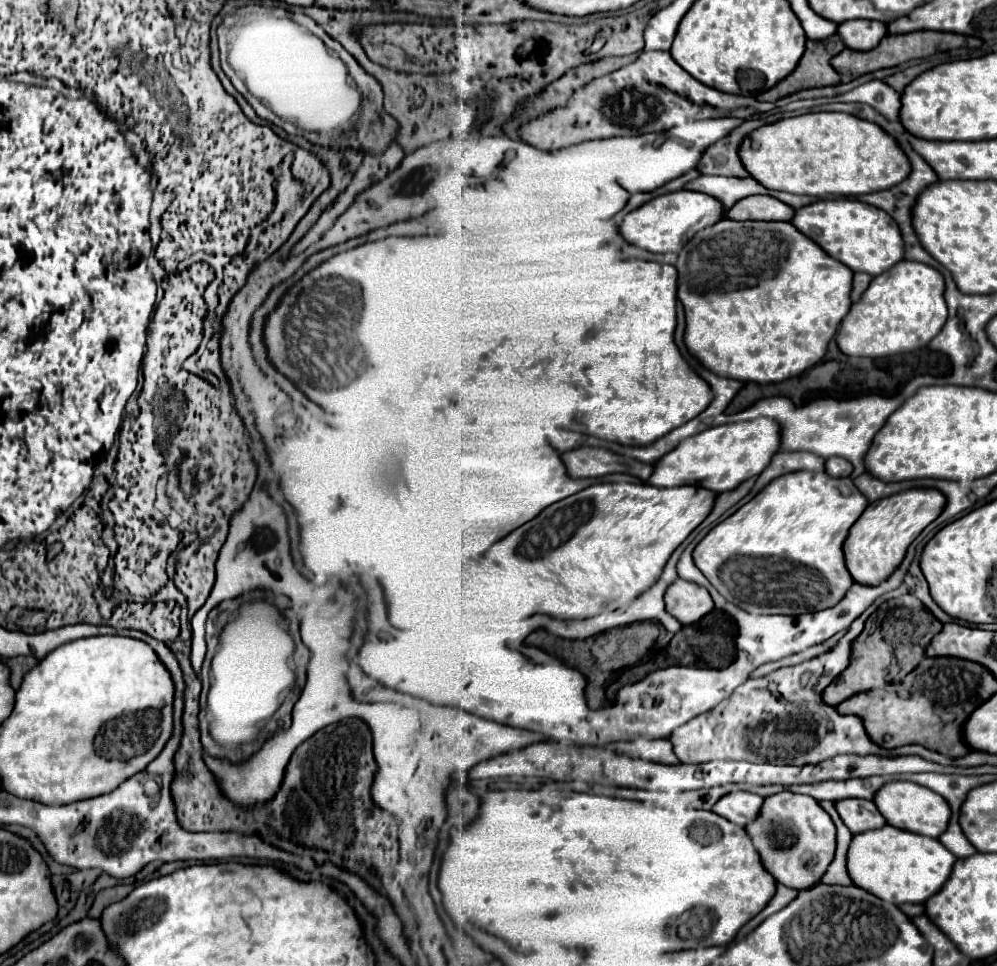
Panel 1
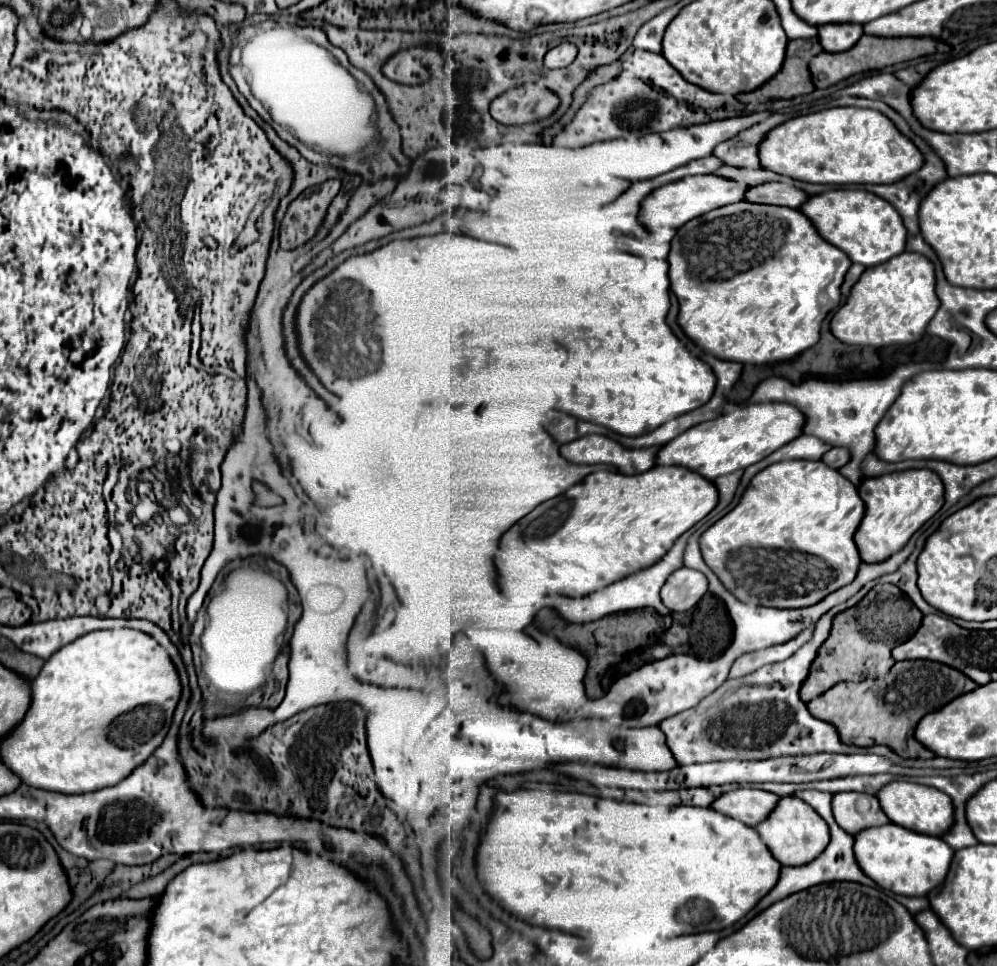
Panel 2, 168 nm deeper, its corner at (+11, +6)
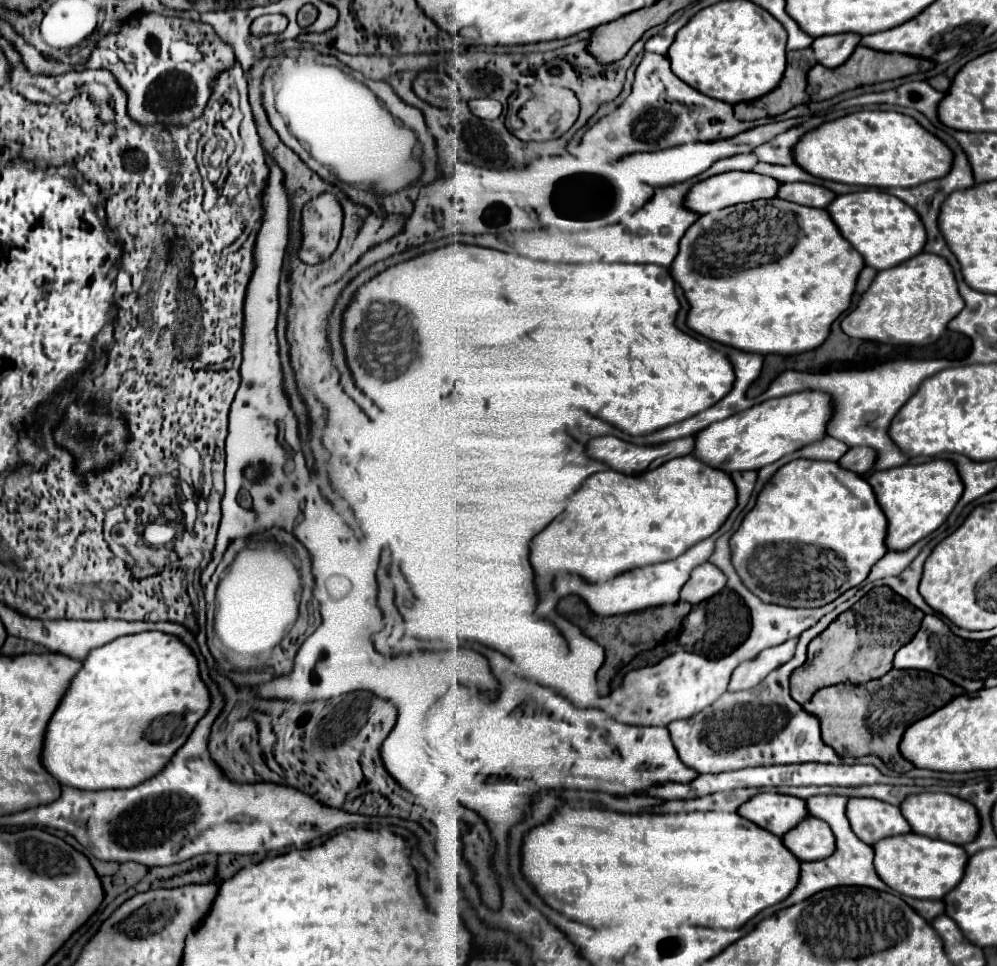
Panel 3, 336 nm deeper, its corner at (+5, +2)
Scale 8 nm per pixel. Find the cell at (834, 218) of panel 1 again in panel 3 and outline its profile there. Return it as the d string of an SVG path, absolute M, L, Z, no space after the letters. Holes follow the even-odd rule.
M856 191L848 195L838 195L828 211L838 225L840 233L852 243L852 247L864 257L866 265L874 269L890 269L900 265L902 261L922 253L926 243L926 231L920 215L912 211L904 201L888 195L884 191Z

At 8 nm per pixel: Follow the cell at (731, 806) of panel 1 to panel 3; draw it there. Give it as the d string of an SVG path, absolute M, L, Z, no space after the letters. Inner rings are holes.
M758 793L738 809L738 815L782 837L808 817L806 801L780 793Z

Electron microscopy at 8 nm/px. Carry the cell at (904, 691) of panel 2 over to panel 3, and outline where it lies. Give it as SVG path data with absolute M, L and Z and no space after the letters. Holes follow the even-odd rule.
M892 669L882 679L874 679L864 685L824 687L822 691L816 691L816 695L802 707L810 715L818 717L824 743L832 747L840 757L876 755L884 761L886 767L898 773L906 773L912 769L912 765L898 751L898 743L906 727L944 707L948 701L962 693L962 687L940 675L916 669Z

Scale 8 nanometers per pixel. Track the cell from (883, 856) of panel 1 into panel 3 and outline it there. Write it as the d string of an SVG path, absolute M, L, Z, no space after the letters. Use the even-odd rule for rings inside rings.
M916 833L886 837L874 845L874 851L874 865L880 879L900 895L916 899L942 899L960 883L968 863L968 853L960 845Z

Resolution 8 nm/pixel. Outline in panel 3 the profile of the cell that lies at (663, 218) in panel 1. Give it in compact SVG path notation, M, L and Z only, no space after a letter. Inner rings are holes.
M728 171L728 173L720 173L714 177L708 177L706 181L700 181L692 187L692 191L686 197L686 205L704 215L710 211L718 211L724 209L728 205L736 205L736 203L746 203L746 201L756 201L756 199L772 199L776 197L780 183L776 183L776 179L768 177L768 175L760 175L760 173L752 173L752 171Z

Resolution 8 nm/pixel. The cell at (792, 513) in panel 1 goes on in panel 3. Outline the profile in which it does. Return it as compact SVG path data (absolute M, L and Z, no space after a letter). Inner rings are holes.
M796 459L796 461L786 463L784 467L780 467L780 469L776 471L776 475L766 483L766 487L762 489L762 493L758 495L754 509L744 517L742 525L740 525L738 531L732 535L732 539L730 539L732 563L734 563L734 569L738 571L742 583L744 583L756 597L760 597L760 599L766 601L766 603L776 603L776 605L784 605L784 607L822 607L822 605L834 601L836 597L840 597L844 591L848 591L848 589L856 587L856 585L860 585L860 583L868 577L872 565L874 565L878 559L882 559L882 555L888 551L888 547L886 547L886 531L888 531L888 519L886 519L882 507L878 505L870 483L868 483L862 475L844 469L844 467L840 467L840 463L834 463L834 461Z

